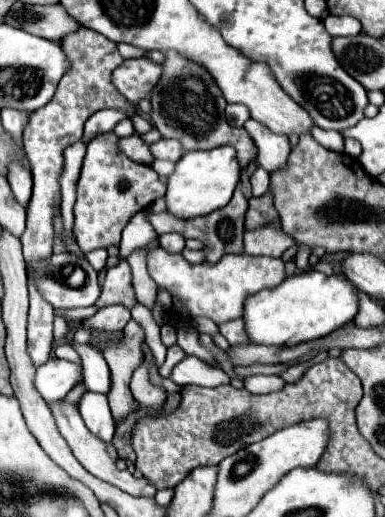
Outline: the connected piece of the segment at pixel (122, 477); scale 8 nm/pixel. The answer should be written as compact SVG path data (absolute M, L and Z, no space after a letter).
M55 400L55 402L49 404L49 408L51 408L51 412L53 412L53 418L55 418L55 422L57 422L57 428L59 428L61 436L67 440L67 444L69 444L71 450L73 450L73 454L77 456L77 460L83 464L83 468L85 468L87 472L91 472L93 476L97 476L97 478L101 478L101 480L105 480L105 482L109 482L109 484L121 488L121 490L125 490L125 492L131 494L131 496L155 496L155 494L157 494L157 488L155 488L149 480L145 480L145 478L135 478L135 476L131 476L127 470L123 470L123 472L117 470L115 462L113 462L111 456L107 454L105 442L99 440L95 434L91 434L91 432L87 430L87 426L85 426L85 422L83 422L79 410L77 410L77 404L71 404L71 402L65 402L65 400Z

